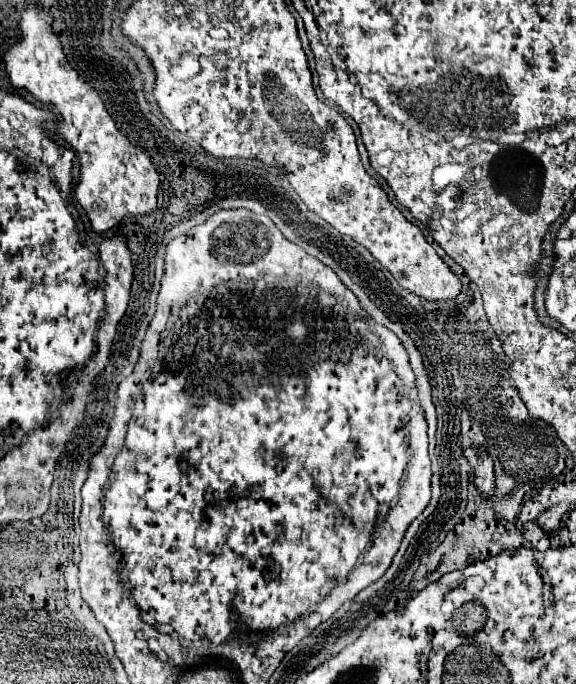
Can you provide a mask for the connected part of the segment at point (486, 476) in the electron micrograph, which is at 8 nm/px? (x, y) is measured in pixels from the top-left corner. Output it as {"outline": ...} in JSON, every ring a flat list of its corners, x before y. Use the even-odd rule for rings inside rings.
{"outline":[[467,448,465,458,475,470,475,488,479,490,483,500,491,500,495,496,495,476,493,462,483,448]]}

